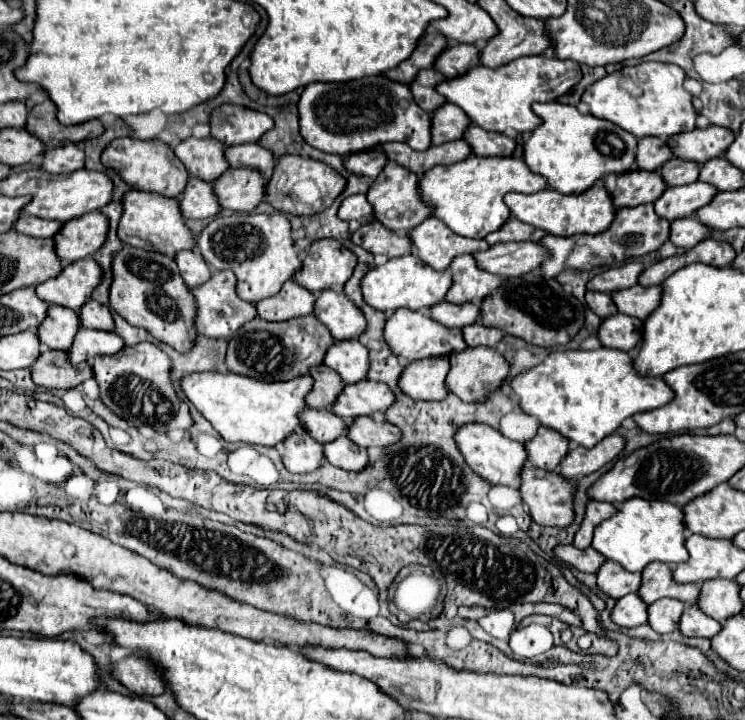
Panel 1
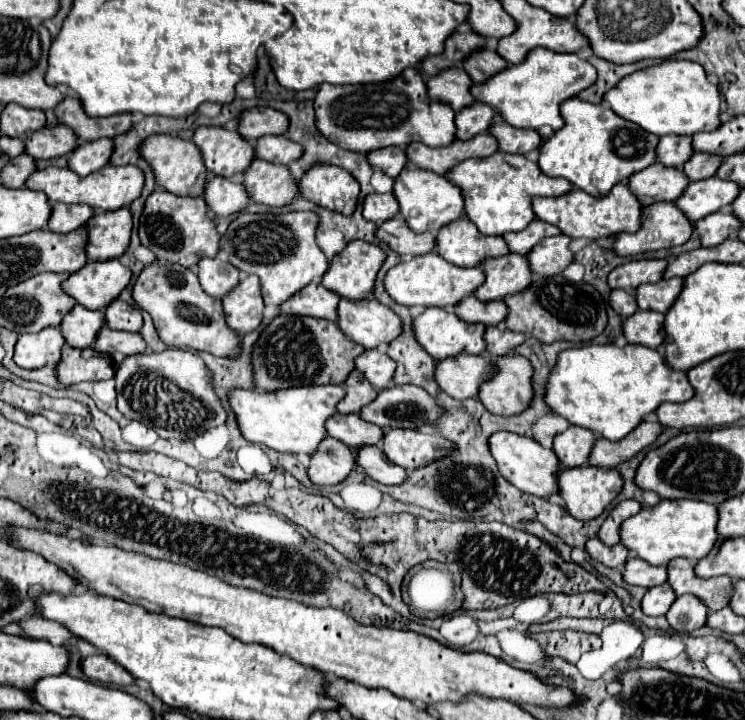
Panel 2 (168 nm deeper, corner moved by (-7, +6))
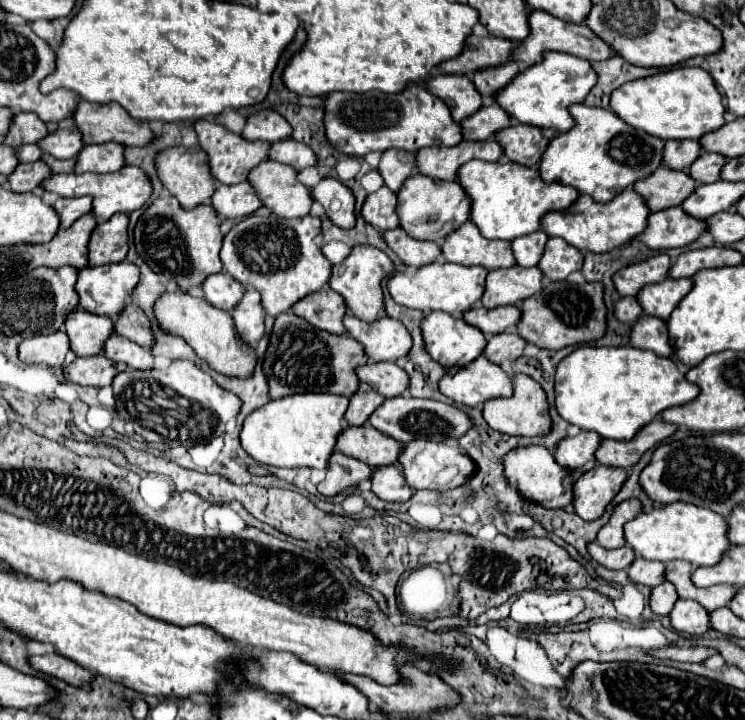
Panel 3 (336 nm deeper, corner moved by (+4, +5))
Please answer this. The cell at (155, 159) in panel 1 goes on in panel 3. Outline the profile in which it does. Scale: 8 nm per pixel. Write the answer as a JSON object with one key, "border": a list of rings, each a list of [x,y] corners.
{"border":[[[179,145],[179,147],[167,147],[159,151],[155,157],[155,169],[157,169],[157,177],[163,183],[163,187],[181,203],[183,209],[193,209],[201,205],[215,191],[213,175],[209,173],[209,165],[207,165],[207,155],[197,145],[193,147]]]}

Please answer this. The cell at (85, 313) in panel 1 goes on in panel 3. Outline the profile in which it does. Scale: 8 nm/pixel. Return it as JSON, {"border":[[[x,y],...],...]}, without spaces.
{"border":[[[133,303],[121,311],[121,315],[115,321],[115,333],[121,337],[127,337],[141,347],[151,347],[153,335],[151,335],[151,321],[145,317],[145,313],[135,307]]]}

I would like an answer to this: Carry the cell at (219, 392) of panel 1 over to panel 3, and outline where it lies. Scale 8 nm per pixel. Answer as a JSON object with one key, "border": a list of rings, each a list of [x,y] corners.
{"border":[[[297,393],[269,401],[243,421],[241,445],[263,465],[275,467],[315,467],[325,469],[335,449],[335,439],[343,429],[343,413],[349,399],[331,393]]]}

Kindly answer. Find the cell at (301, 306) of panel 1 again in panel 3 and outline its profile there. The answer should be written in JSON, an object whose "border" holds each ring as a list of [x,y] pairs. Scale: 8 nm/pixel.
{"border":[[[329,287],[315,291],[313,295],[305,295],[305,299],[301,299],[301,303],[295,303],[291,311],[303,317],[305,321],[309,321],[317,329],[323,329],[335,335],[345,333],[345,327],[343,327],[345,301],[341,299],[339,293],[335,293]]]}

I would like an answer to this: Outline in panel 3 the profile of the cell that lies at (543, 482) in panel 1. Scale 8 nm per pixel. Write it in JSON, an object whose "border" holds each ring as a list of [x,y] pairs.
{"border":[[[597,465],[581,473],[573,481],[573,511],[585,521],[599,519],[625,479],[627,471],[621,467]]]}

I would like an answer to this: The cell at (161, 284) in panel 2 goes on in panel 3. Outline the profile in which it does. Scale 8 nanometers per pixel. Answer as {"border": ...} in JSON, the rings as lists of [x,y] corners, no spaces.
{"border":[[[181,287],[173,291],[165,291],[153,305],[155,319],[165,333],[177,335],[189,343],[189,347],[197,353],[199,359],[209,363],[211,369],[231,375],[231,377],[249,377],[255,367],[255,353],[237,337],[233,319],[227,311],[221,311],[207,303],[201,297],[193,297]]]}

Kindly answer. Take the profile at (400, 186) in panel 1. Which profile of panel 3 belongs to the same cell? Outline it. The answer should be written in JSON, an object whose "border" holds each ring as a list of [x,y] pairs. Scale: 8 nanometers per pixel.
{"border":[[[421,173],[411,175],[397,193],[397,215],[401,229],[413,239],[429,239],[441,243],[449,233],[453,233],[461,223],[469,219],[469,197],[461,191],[457,181],[435,181],[423,177]]]}

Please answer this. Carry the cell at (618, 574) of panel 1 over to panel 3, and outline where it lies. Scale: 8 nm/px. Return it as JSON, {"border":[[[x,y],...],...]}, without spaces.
{"border":[[[637,557],[635,563],[629,565],[627,575],[631,583],[641,583],[647,587],[657,587],[659,583],[665,581],[665,563],[661,561],[647,561],[643,557]]]}

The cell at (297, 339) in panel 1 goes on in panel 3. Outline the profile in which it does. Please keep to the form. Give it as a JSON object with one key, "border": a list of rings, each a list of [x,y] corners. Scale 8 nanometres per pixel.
{"border":[[[287,311],[281,313],[273,323],[263,357],[263,371],[269,383],[271,399],[281,399],[293,393],[337,393],[351,397],[359,385],[355,367],[363,363],[367,363],[367,355],[363,353],[361,343],[349,335],[331,335],[315,329],[305,319]]]}

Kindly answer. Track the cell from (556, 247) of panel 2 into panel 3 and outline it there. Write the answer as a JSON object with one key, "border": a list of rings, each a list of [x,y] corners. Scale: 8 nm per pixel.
{"border":[[[551,237],[545,245],[543,257],[539,261],[539,269],[543,271],[543,275],[551,281],[563,281],[569,273],[579,271],[583,265],[583,253],[565,243],[565,239],[559,237]]]}

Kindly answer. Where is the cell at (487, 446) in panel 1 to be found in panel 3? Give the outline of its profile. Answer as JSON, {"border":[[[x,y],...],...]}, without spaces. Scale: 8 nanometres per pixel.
{"border":[[[541,445],[515,447],[501,461],[503,461],[503,475],[505,475],[505,479],[525,499],[529,499],[533,503],[539,503],[541,507],[549,507],[549,509],[559,509],[559,507],[571,505],[571,501],[573,501],[573,493],[571,493],[573,475],[569,475],[567,469],[559,467],[555,463],[553,455],[545,447],[541,447]]]}

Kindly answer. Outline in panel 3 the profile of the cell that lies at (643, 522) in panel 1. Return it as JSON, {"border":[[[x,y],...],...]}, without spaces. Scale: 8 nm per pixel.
{"border":[[[667,503],[653,511],[643,511],[633,521],[625,523],[625,541],[629,547],[633,547],[635,555],[651,561],[671,561],[671,559],[683,559],[693,563],[695,567],[703,565],[715,565],[721,561],[723,553],[729,547],[727,539],[727,523],[721,515],[715,511],[709,511],[705,507],[697,507],[691,503]]]}

